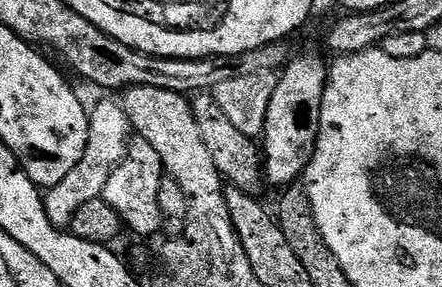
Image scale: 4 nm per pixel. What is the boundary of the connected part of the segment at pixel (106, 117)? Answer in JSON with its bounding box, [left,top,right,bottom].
[44,96,131,228]

